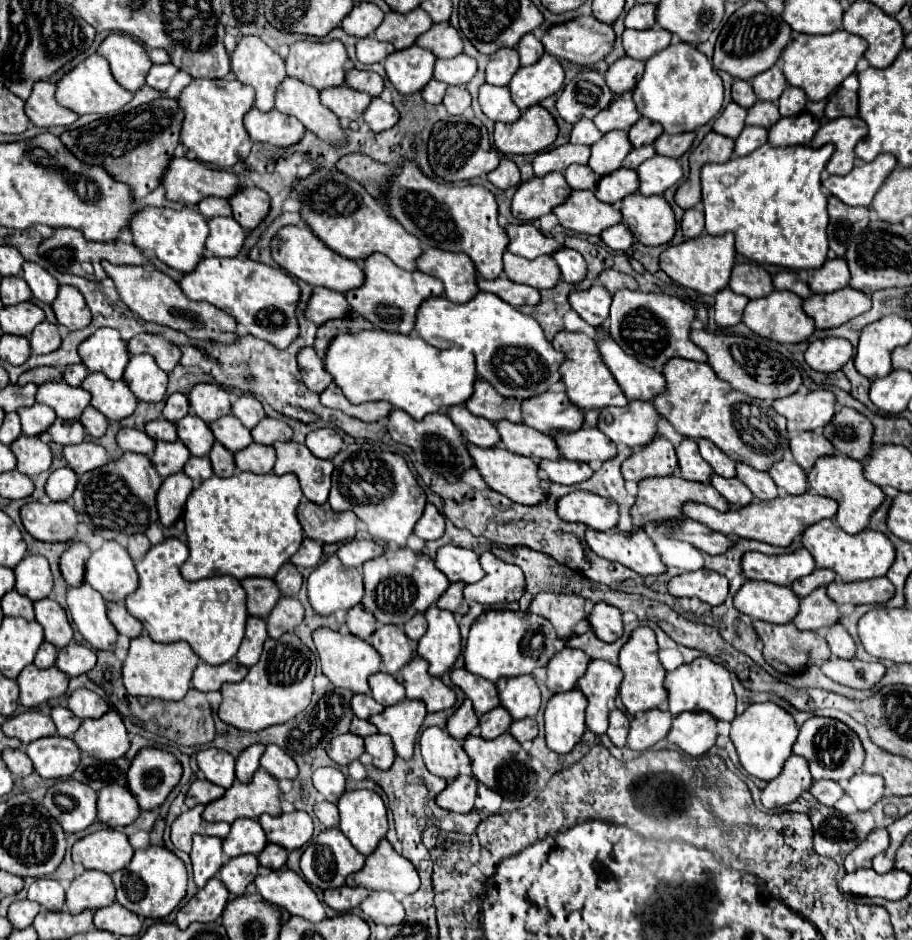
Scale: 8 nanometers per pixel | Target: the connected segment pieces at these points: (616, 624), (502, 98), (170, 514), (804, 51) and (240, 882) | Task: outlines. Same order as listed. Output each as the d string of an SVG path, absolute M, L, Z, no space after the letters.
M599 602L591 608L587 616L595 634L605 642L615 642L623 634L623 612L617 606Z
M483 84L479 88L479 104L487 118L493 122L515 122L521 116L521 110L511 100L511 92L505 86Z
M183 472L167 476L157 492L157 510L163 526L173 526L183 514L185 500L193 492L193 482Z
M837 30L833 34L825 36L811 36L811 34L799 34L795 40L791 40L783 54L783 74L791 86L803 88L809 100L823 100L831 96L841 82L855 72L857 60L863 56L867 44L863 38L849 34L845 30Z
M235 856L221 868L221 882L227 886L227 890L233 896L245 894L245 888L249 882L255 880L259 868L257 856Z

